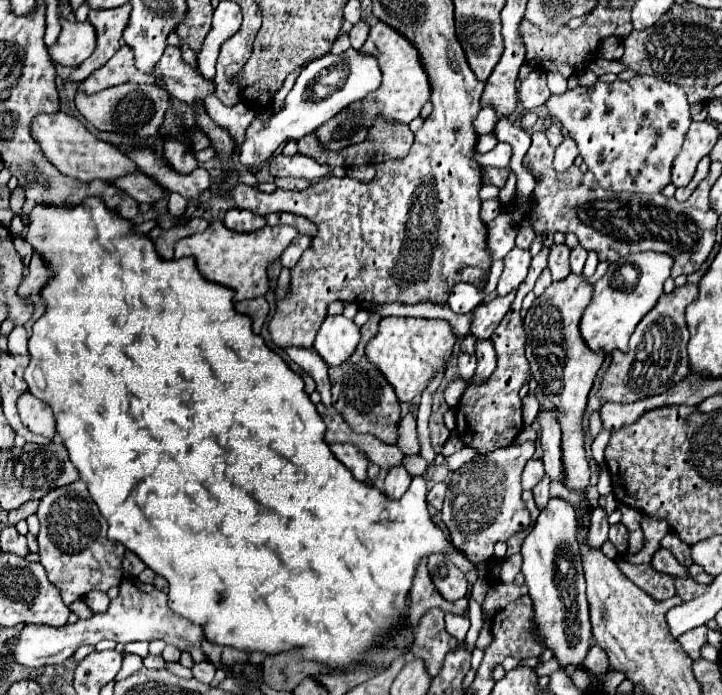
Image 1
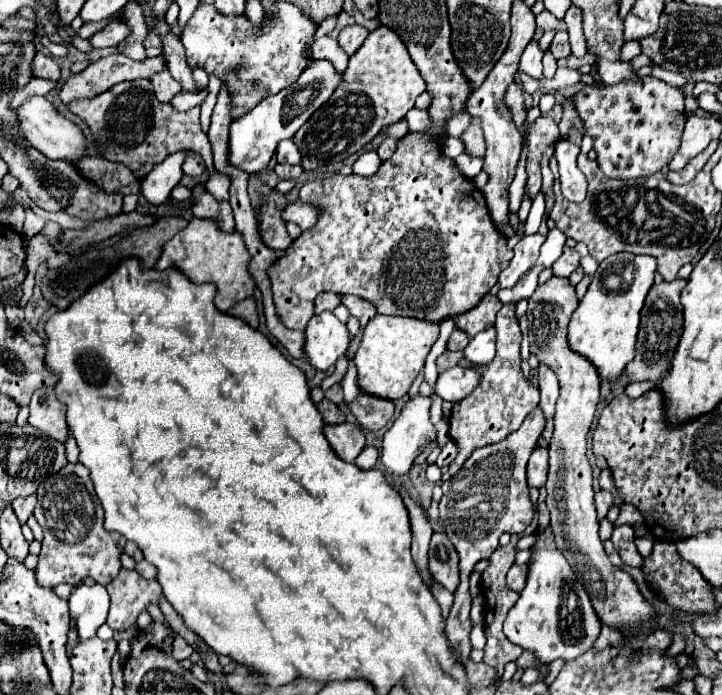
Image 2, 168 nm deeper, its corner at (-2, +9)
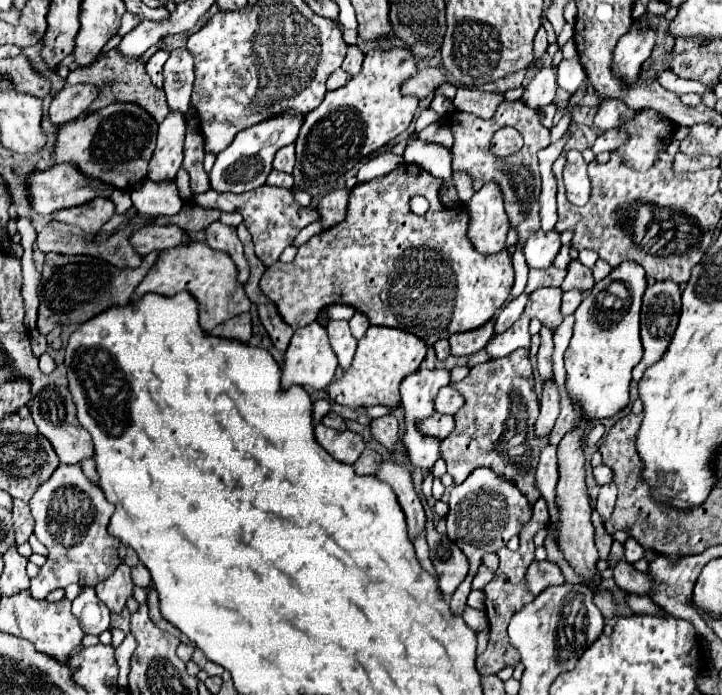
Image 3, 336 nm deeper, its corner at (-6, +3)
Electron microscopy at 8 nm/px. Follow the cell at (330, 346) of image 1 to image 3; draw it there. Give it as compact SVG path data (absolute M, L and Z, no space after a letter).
M314 322L314 324L308 324L304 328L298 328L290 340L290 346L284 354L284 366L282 366L282 388L288 390L290 386L312 386L314 390L322 390L326 388L332 378L334 378L334 372L338 368L338 360L336 360L336 354L332 352L330 344L328 344L328 334L326 330Z

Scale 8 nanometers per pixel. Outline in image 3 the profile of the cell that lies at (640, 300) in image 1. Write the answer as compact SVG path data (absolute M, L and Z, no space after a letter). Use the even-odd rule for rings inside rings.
M624 262L618 268L612 270L610 276L606 276L602 282L598 282L590 296L582 298L582 304L576 310L576 324L574 334L570 340L570 346L564 354L564 368L566 368L566 394L570 402L578 408L582 420L604 420L616 416L620 410L624 410L630 402L630 380L632 380L632 368L642 360L642 344L640 344L640 304L642 294L646 290L646 272L642 266L634 262ZM612 282L620 282L628 296L616 296L616 298L600 298L600 294L608 294L608 288Z

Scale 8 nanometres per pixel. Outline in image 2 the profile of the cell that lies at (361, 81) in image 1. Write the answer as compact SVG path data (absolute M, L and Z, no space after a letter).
M310 58L310 66L306 66L306 70L294 84L286 86L282 92L270 98L262 98L262 102L258 102L254 110L234 120L230 128L230 162L246 170L248 174L264 170L276 150L276 144L280 140L292 138L300 130L300 126L330 100L330 94L334 94L336 86L342 84L342 78L344 74L334 70L330 60Z

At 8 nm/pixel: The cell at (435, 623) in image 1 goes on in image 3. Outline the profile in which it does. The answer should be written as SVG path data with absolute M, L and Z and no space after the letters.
M426 532L422 534L422 536L418 536L418 540L414 540L414 548L416 548L416 556L418 556L418 560L420 560L420 564L422 564L422 568L426 568L432 576L436 576L436 572L434 572L434 566L432 566L432 562L430 562L430 558L428 558L428 544L426 544Z

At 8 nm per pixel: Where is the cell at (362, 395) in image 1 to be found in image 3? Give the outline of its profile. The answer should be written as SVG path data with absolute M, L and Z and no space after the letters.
M392 414L372 420L370 430L372 430L372 436L374 436L384 448L388 448L390 452L396 452L396 444L398 444L398 440L400 440L400 436L398 436L398 420L396 420Z

